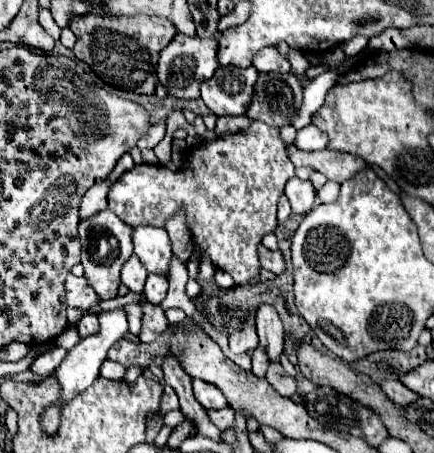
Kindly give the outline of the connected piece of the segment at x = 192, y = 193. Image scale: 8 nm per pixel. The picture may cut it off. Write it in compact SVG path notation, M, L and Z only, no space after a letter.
M253 121L247 131L223 135L213 143L199 143L185 153L185 165L173 173L161 165L135 165L109 187L107 207L127 225L163 227L177 207L185 205L187 227L201 251L209 251L213 265L233 275L237 285L253 279L261 265L257 245L277 227L277 201L285 183L295 175L279 131Z

